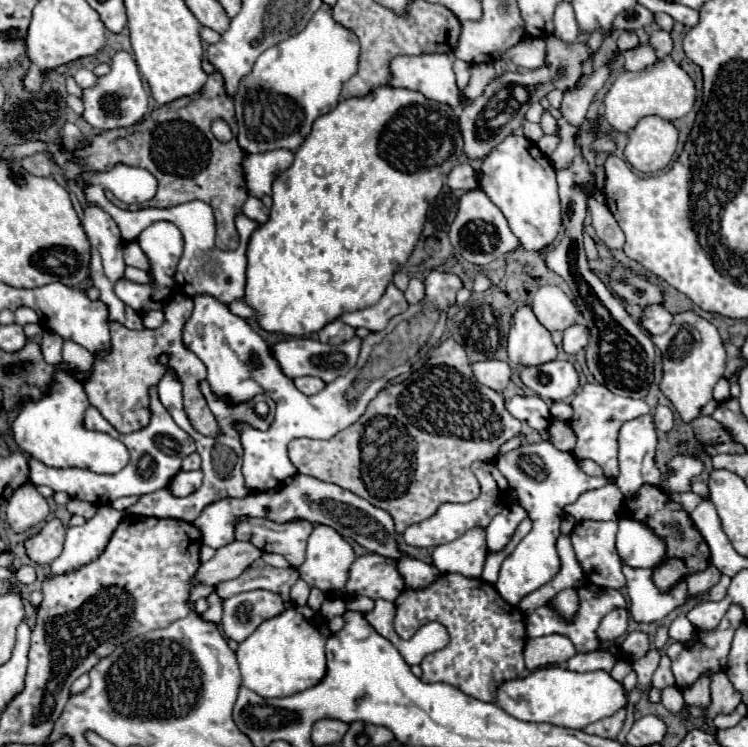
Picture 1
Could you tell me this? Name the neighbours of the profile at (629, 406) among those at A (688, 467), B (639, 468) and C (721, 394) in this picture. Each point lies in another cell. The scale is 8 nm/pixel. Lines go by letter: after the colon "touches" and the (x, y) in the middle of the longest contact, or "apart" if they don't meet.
A: apart
B: touches (617, 439)
C: apart

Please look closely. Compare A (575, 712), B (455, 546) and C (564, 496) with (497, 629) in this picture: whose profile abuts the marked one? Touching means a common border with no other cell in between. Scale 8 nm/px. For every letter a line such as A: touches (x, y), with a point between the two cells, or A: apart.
A: touches (504, 681)
B: touches (461, 575)
C: touches (502, 597)

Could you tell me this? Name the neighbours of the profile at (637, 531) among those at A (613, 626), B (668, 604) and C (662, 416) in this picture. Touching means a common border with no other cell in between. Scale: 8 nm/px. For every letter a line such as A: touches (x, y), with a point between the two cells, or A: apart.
A: apart
B: touches (637, 567)
C: apart

